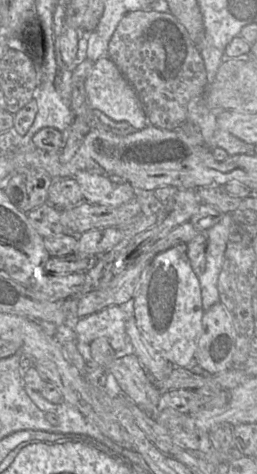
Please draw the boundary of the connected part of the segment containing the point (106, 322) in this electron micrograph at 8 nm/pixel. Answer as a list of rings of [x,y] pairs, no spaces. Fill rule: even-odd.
[[[133,301],[80,318],[73,323],[76,342],[90,345],[95,339],[105,337],[115,352],[122,351],[128,344],[126,322],[131,316]]]

